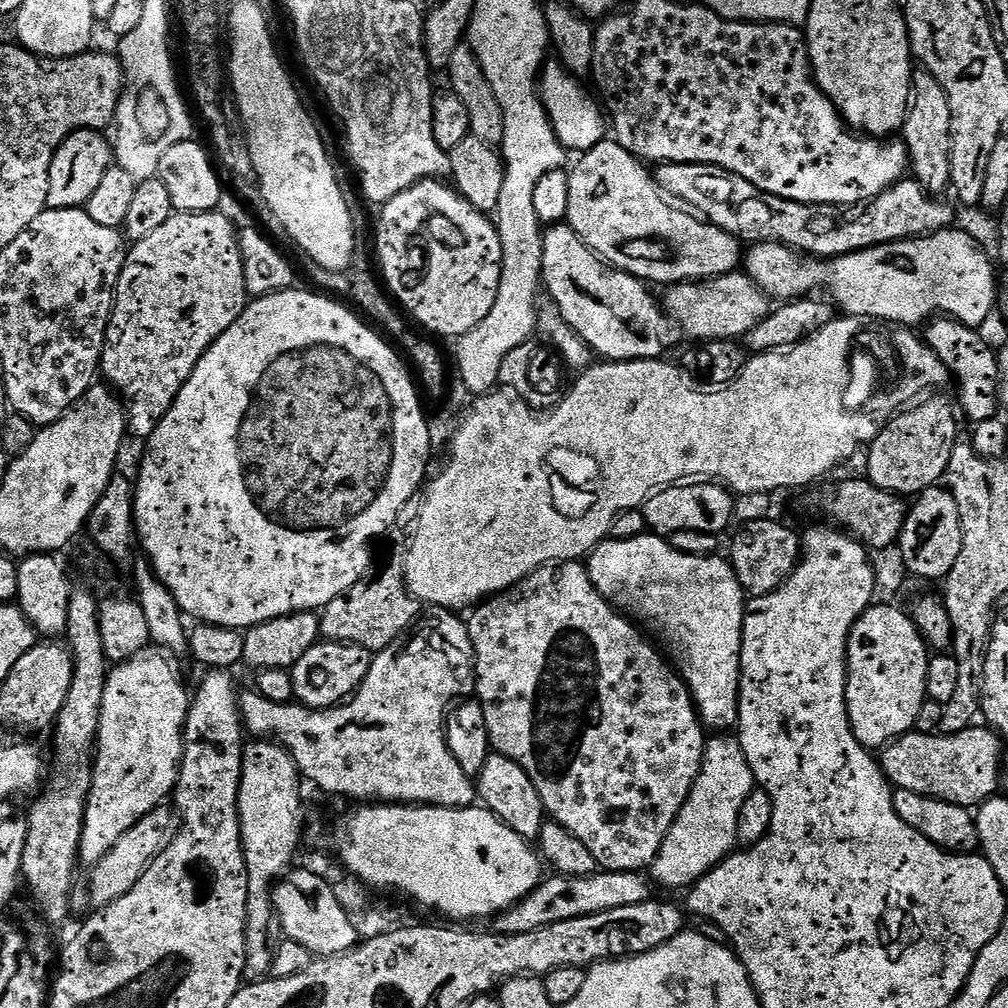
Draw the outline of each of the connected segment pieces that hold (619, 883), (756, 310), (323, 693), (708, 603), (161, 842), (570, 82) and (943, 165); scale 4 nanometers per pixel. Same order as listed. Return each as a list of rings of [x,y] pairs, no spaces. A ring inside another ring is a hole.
[[[598,870],[592,876],[562,876],[541,879],[541,882],[525,900],[507,908],[495,917],[494,928],[501,936],[526,934],[554,926],[554,922],[570,922],[570,918],[586,918],[590,914],[602,914],[606,910],[618,910],[618,906],[634,906],[650,899],[648,880],[640,872],[606,872]]]
[[[737,270],[725,276],[714,276],[711,280],[694,280],[686,284],[673,284],[662,296],[662,307],[668,319],[675,322],[692,339],[692,342],[705,340],[739,341],[747,332],[754,330],[770,311],[770,298],[743,271]]]
[[[317,642],[313,648],[306,650],[306,654],[302,654],[302,658],[298,658],[298,662],[290,670],[294,678],[295,699],[305,708],[335,708],[337,704],[343,704],[360,689],[360,683],[366,678],[372,665],[373,655],[373,652],[357,644]]]
[[[645,534],[629,540],[604,540],[586,560],[588,577],[600,595],[625,617],[639,622],[645,629],[648,627],[660,639],[659,647],[687,684],[700,722],[708,730],[735,729],[740,719],[740,651],[746,593],[731,563],[722,557],[720,554],[694,556],[691,552],[679,552],[665,537]]]
[[[161,806],[146,814],[130,830],[126,830],[126,834],[122,834],[122,838],[110,850],[110,854],[106,854],[106,858],[99,860],[91,869],[92,882],[88,886],[87,895],[90,900],[92,895],[92,900],[96,903],[95,907],[102,909],[107,904],[122,898],[130,890],[134,890],[142,874],[154,862],[154,858],[174,842],[181,827],[177,809],[172,806]]]
[[[559,62],[545,63],[540,73],[540,101],[544,104],[558,142],[562,142],[562,146],[572,154],[589,152],[606,136],[605,113],[597,97],[591,91],[588,93],[580,84],[583,83]]]
[[[928,72],[912,73],[912,102],[902,129],[902,139],[908,145],[910,172],[923,188],[933,194],[947,193],[950,188],[950,102],[946,90]]]

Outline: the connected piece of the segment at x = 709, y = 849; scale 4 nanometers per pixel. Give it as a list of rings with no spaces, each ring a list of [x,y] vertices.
[[[716,734],[704,745],[704,765],[688,795],[688,801],[682,806],[674,826],[666,834],[660,847],[656,861],[651,864],[651,871],[684,872],[680,882],[684,888],[692,887],[708,872],[712,871],[737,847],[736,827],[738,826],[738,810],[742,810],[742,802],[754,791],[752,771],[748,765],[746,754],[742,750],[739,739],[732,734]]]

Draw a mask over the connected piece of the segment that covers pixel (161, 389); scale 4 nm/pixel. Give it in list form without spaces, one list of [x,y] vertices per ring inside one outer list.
[[[223,211],[215,212],[176,212],[170,218],[170,222],[165,222],[160,229],[154,230],[150,238],[142,238],[135,241],[127,249],[124,257],[124,269],[120,275],[120,281],[116,283],[116,294],[112,306],[112,316],[108,319],[108,333],[104,335],[104,355],[100,357],[100,372],[103,379],[118,393],[128,418],[128,432],[136,435],[140,442],[147,442],[158,430],[158,422],[174,406],[174,398],[182,390],[182,386],[190,378],[194,366],[208,352],[208,348],[221,336],[234,322],[242,315],[244,309],[250,303],[250,297],[246,290],[246,278],[244,277],[244,259],[240,253],[240,238],[237,229],[232,229],[232,224],[223,216]]]

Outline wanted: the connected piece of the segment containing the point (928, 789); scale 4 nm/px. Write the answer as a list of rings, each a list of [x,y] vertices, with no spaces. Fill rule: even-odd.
[[[973,726],[953,736],[928,735],[913,730],[887,745],[879,761],[889,784],[896,788],[914,790],[914,794],[933,796],[972,810],[999,793],[996,791],[1000,788],[1004,748],[1005,741],[987,726]]]

